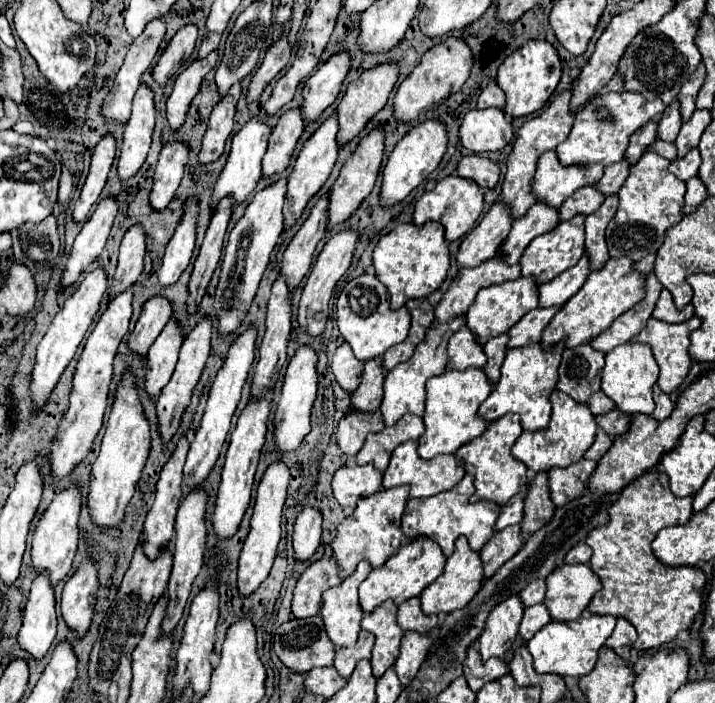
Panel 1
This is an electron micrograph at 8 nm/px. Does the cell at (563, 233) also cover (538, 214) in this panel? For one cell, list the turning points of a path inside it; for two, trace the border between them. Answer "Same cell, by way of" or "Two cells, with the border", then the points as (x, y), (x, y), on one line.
Two cells, with the border (519, 265), (520, 258), (526, 251), (528, 244), (534, 238), (547, 234), (550, 230), (556, 228), (561, 221)

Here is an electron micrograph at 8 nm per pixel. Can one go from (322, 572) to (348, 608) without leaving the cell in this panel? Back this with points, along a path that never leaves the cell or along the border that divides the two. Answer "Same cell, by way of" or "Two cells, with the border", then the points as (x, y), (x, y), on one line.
Two cells, with the border (319, 615), (321, 601), (324, 592), (326, 592), (326, 590), (329, 590), (330, 588), (333, 588), (334, 586), (339, 586), (342, 583), (342, 579)

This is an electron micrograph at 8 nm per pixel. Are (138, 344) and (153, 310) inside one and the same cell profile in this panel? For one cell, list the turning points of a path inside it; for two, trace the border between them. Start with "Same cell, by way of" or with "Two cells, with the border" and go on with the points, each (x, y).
Same cell, by way of (146, 328)

